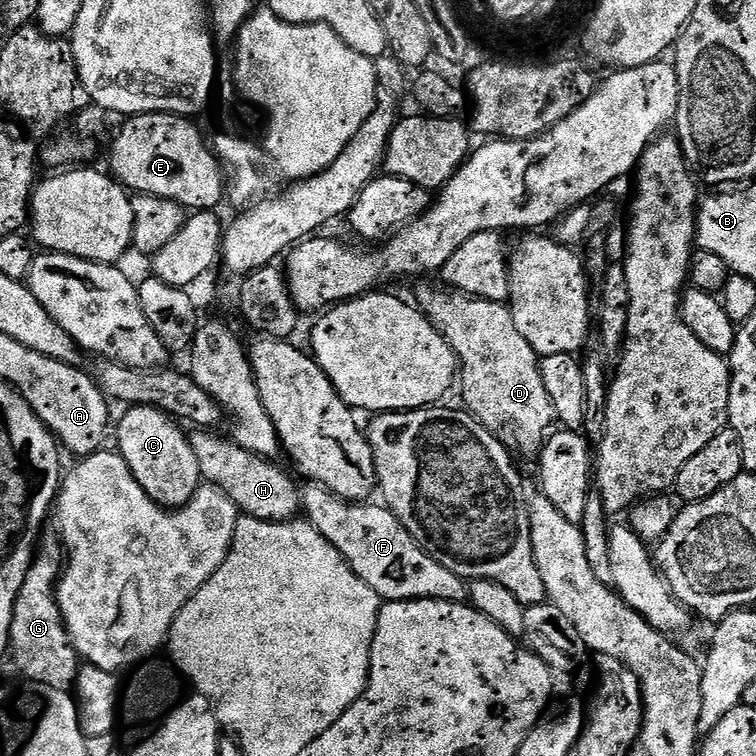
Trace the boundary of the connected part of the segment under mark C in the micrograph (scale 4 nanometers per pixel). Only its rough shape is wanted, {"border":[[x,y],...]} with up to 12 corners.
{"border":[[132,406],[120,457],[154,503],[180,508],[202,487],[185,429]]}

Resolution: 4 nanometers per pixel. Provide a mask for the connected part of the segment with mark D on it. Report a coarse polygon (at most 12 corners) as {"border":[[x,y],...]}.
{"border":[[418,285],[465,409],[535,457],[557,423],[507,303]]}

